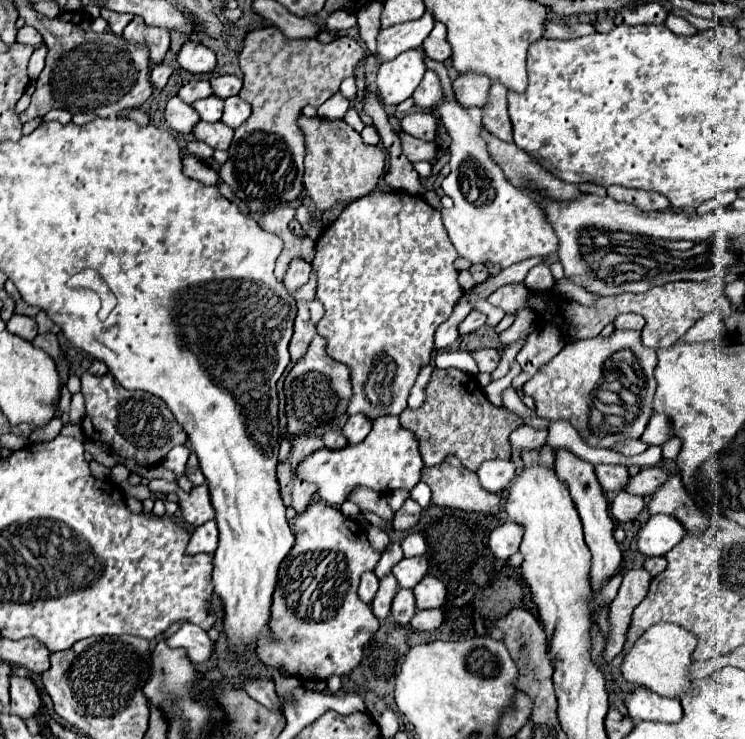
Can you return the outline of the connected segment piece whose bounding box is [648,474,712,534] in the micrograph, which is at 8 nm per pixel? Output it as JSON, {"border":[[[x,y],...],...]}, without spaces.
{"border":[[[678,474],[670,476],[668,482],[664,482],[654,494],[652,500],[648,504],[650,514],[672,514],[676,516],[680,522],[684,522],[686,532],[692,534],[702,534],[712,518],[708,518],[708,514],[704,514],[704,510],[700,512],[700,506],[696,506],[696,502],[692,502],[692,496],[684,490],[682,478]]]}

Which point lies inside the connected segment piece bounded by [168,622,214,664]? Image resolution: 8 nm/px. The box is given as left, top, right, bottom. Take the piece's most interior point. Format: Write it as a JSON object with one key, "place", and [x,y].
{"place":[200,647]}

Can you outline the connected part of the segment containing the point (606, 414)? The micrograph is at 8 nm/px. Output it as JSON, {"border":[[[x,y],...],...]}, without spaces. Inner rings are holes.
{"border":[[[614,330],[608,338],[588,338],[588,340],[576,340],[560,350],[552,358],[552,362],[540,366],[536,376],[524,384],[524,394],[532,396],[536,402],[536,412],[542,418],[548,420],[568,420],[584,442],[596,448],[612,448],[614,444],[628,440],[628,438],[640,438],[650,416],[652,416],[652,394],[656,390],[654,380],[654,366],[656,366],[656,350],[646,348],[640,342],[640,332],[634,330]],[[616,350],[632,350],[636,354],[636,360],[640,368],[646,372],[646,376],[636,378],[636,382],[630,382],[630,392],[626,392],[626,400],[620,400],[622,414],[610,414],[610,408],[596,408],[596,386],[600,386],[604,362],[616,352]]]}

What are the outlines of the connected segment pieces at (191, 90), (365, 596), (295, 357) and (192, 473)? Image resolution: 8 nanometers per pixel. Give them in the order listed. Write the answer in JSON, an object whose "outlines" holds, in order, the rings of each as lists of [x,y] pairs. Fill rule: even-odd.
{"outlines":[[[[192,80],[188,84],[184,84],[178,92],[178,96],[186,102],[186,104],[192,104],[200,98],[208,98],[212,94],[212,88],[210,88],[210,82],[208,80]]],[[[364,572],[364,574],[362,574],[360,588],[358,588],[360,600],[366,602],[366,604],[372,604],[372,598],[376,596],[378,586],[380,586],[380,580],[376,578],[376,574],[374,574],[374,572]]],[[[298,302],[298,316],[294,320],[294,336],[292,336],[292,342],[290,342],[292,364],[296,364],[306,354],[306,350],[308,350],[314,336],[316,336],[316,326],[310,320],[308,304]]],[[[192,452],[190,454],[190,460],[188,460],[188,466],[186,466],[186,478],[194,484],[194,486],[198,486],[198,484],[202,484],[206,478],[204,478],[204,474],[202,474],[202,470],[200,470],[200,466],[198,466],[198,458],[196,458],[196,454]]]]}

